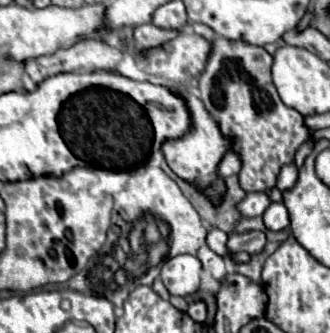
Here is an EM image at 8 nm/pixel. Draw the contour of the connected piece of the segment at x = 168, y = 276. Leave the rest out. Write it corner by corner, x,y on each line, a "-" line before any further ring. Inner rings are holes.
180,254
164,262
160,278
172,296
188,296
198,290
200,272
202,264
198,262
198,258
190,254

